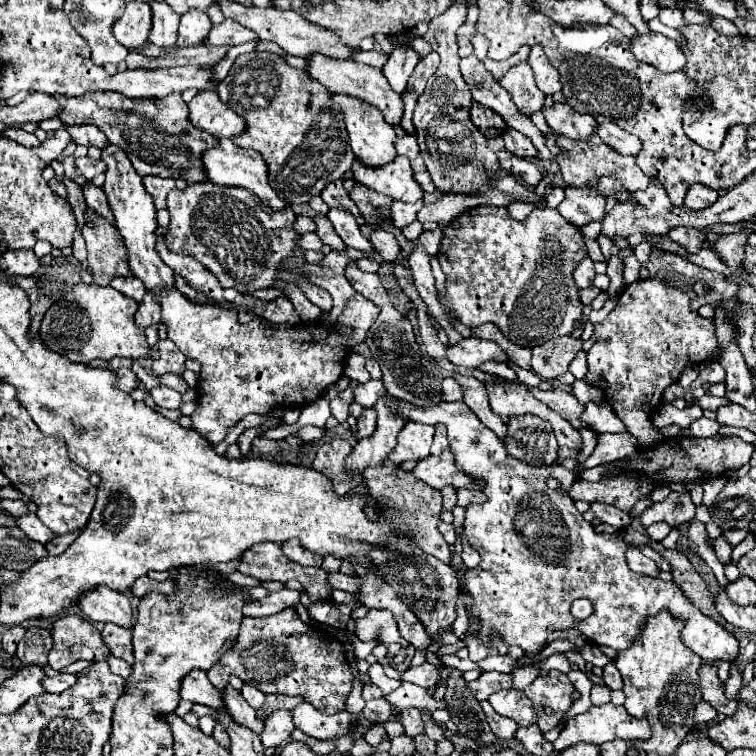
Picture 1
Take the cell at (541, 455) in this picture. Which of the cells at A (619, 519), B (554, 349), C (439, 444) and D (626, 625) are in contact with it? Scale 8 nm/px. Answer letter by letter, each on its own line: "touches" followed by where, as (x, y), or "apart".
A: apart
B: apart
C: apart
D: touches (522, 460)

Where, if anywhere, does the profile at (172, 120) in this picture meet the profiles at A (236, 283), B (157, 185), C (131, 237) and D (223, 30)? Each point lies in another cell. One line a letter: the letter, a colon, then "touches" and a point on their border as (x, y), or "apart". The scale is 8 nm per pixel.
A: touches (197, 182)
B: touches (159, 176)
C: touches (127, 158)
D: apart

